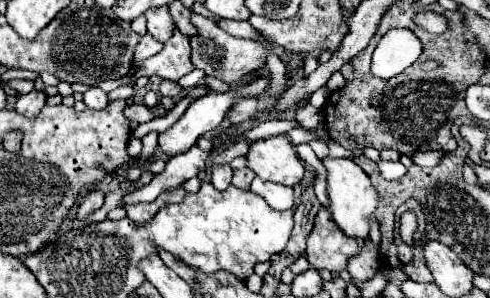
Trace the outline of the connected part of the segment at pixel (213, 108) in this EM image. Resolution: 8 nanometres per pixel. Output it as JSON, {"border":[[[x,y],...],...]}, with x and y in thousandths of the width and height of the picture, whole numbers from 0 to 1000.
{"border":[[[524,265],[524,272],[516,272],[512,285],[484,292],[484,299],[467,305],[467,312],[459,312],[459,319],[431,305],[431,312],[422,312],[418,326],[398,332],[398,339],[382,359],[382,372],[373,379],[373,393],[353,413],[353,426],[345,426],[341,440],[324,446],[324,493],[329,493],[329,507],[333,507],[341,527],[357,527],[357,520],[369,520],[369,513],[386,507],[386,500],[402,480],[402,466],[406,466],[414,446],[439,440],[439,433],[451,419],[451,406],[459,399],[459,379],[467,372],[467,359],[471,359],[488,326],[496,326],[496,319],[504,319],[504,326],[524,326],[524,319],[541,299],[541,285],[545,285],[541,265]]]}

